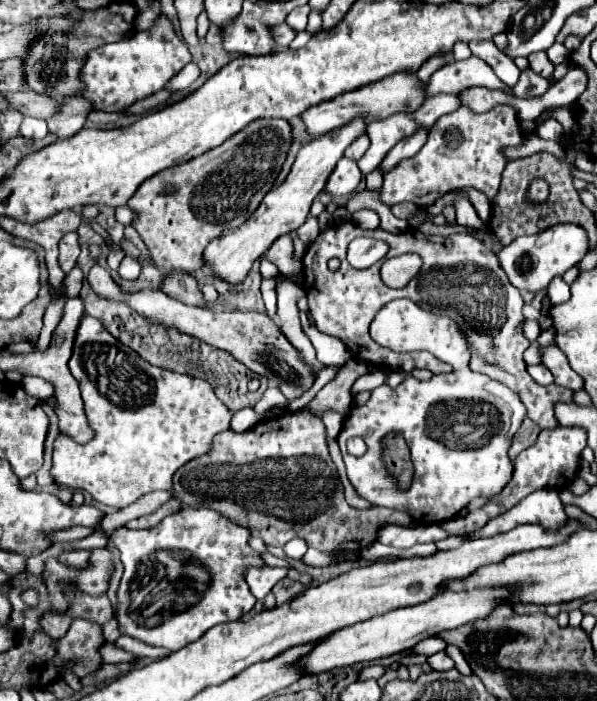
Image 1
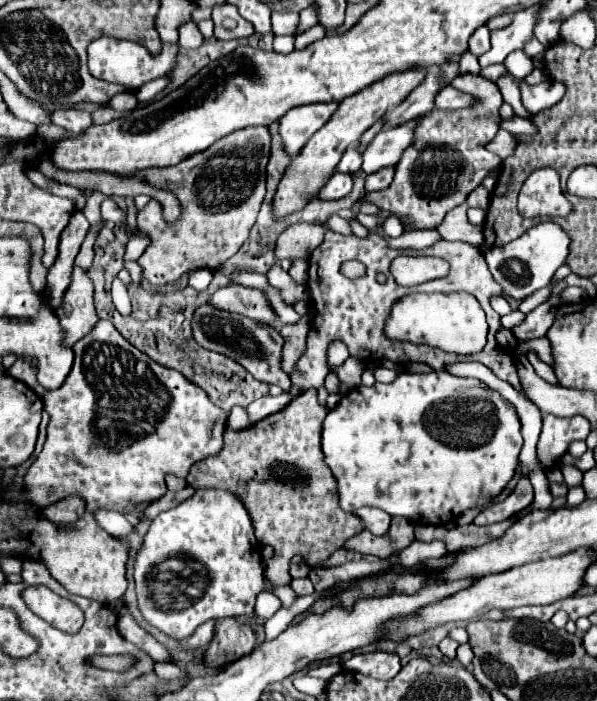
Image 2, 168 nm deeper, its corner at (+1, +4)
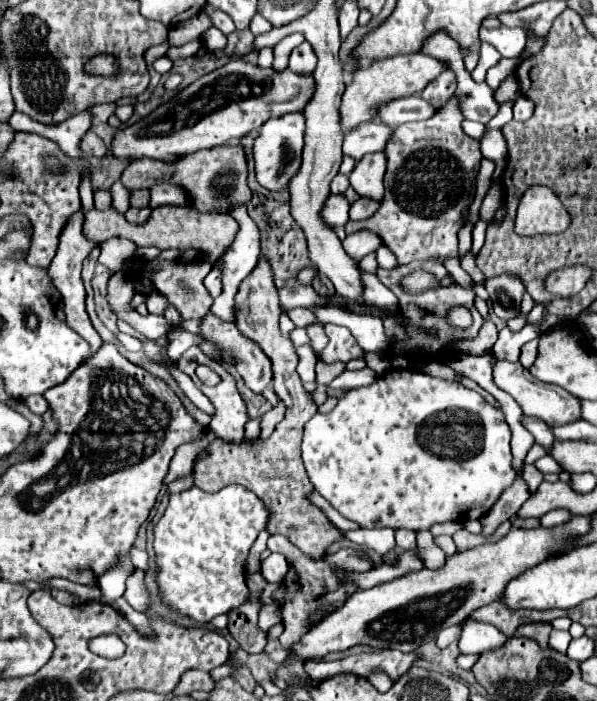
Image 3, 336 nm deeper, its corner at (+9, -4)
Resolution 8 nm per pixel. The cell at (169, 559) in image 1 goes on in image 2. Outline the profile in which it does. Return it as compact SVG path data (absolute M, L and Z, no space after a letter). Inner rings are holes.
M214 488L194 492L194 496L190 496L186 502L166 512L160 512L152 520L144 542L134 558L134 584L138 610L144 616L144 620L176 640L192 636L194 630L206 620L218 620L224 616L244 616L254 612L254 600L258 592L275 594L286 608L298 598L290 586L271 586L266 583L262 576L262 546L258 540L254 546L254 528L244 504L234 494ZM174 558L176 564L180 562L180 570L170 568L174 572L174 578L164 582L164 572L168 570L168 564L174 564Z

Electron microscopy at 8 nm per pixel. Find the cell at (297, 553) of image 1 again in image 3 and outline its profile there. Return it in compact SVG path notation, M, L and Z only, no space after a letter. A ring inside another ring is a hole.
M272 553L261 563L260 569L267 582L281 583L289 570L289 564L284 555Z

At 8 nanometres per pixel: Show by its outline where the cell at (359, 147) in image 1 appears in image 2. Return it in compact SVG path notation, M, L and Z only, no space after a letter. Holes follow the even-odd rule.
M348 148L338 164L338 172L358 172L360 170L360 164L362 164L362 152L358 148Z

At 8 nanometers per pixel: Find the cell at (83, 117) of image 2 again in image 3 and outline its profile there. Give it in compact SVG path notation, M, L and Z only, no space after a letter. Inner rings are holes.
M88 132L86 136L84 136L84 140L82 140L82 150L86 152L86 154L90 154L90 156L96 156L98 160L102 160L102 158L106 158L106 154L108 154L108 148L106 148L106 144L102 142L102 138L100 136L96 136L94 132Z

